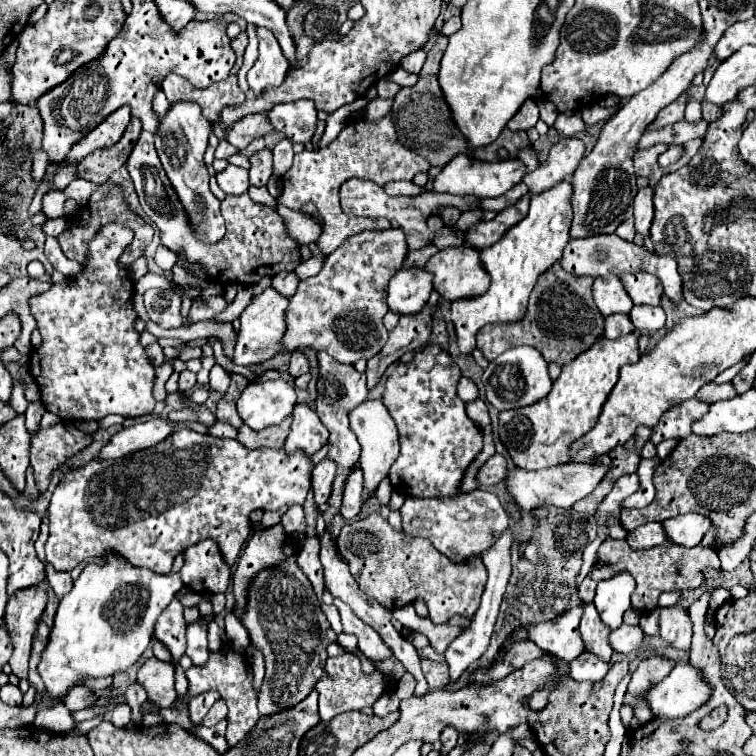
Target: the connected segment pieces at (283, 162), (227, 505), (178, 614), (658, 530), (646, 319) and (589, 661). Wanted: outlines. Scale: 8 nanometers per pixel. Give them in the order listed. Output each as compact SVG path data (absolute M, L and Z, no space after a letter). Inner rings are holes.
M283 138L281 142L277 142L277 146L273 148L273 158L275 158L273 176L281 178L291 168L291 162L293 162L293 144L291 144L291 140Z
M177 428L171 436L167 436L163 442L151 446L151 448L145 448L143 452L135 452L127 458L121 458L121 460L107 460L107 462L97 462L97 460L91 460L89 464L77 468L77 470L69 470L61 482L57 484L53 496L51 496L51 504L49 504L49 518L51 518L51 524L49 524L49 540L47 540L47 546L45 546L45 552L47 552L47 560L55 566L55 570L67 570L71 572L77 564L81 564L83 560L91 560L91 558L97 558L101 556L103 552L107 550L113 550L117 554L121 554L127 562L131 562L133 566L143 566L143 568L149 568L153 572L171 572L173 568L173 558L183 552L187 546L203 540L203 538L215 538L215 542L219 542L219 546L223 548L223 558L227 558L227 562L235 564L245 540L249 538L251 534L251 520L249 520L249 514L253 510L279 510L283 506L291 508L295 504L303 506L305 504L305 498L311 490L311 472L313 472L313 458L307 456L303 450L297 450L293 454L285 452L283 448L281 450L275 450L275 448L257 448L257 450L249 450L245 448L241 442L237 440L225 440L225 438L217 438L217 436L211 436L211 434L199 434L191 428Z
M175 596L167 610L161 612L155 624L155 636L161 640L173 654L173 664L179 662L181 654L185 652L185 618L183 618L183 604Z
M651 522L631 530L627 536L627 542L634 550L642 550L655 548L657 544L667 544L669 538L661 522Z
M633 306L629 318L637 330L655 332L665 326L665 312L661 306Z
M584 650L579 657L570 662L571 672L570 676L577 681L590 680L596 682L598 680L598 673L608 671L612 663L605 662L595 654Z

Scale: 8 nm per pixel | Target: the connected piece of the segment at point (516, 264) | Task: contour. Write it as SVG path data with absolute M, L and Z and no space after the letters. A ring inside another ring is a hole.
M563 180L549 190L535 194L531 198L529 214L521 222L517 222L511 230L507 230L499 242L483 250L483 264L487 266L487 272L491 276L489 290L477 298L461 298L451 304L451 318L463 354L469 354L475 348L475 334L485 324L513 322L525 316L527 300L539 274L561 258L563 248L571 238L569 236L573 220L571 196L573 196L573 186L569 180Z

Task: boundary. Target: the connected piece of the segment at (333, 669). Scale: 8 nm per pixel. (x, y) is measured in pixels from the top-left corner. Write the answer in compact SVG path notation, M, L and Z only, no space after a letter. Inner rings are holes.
M343 652L341 656L335 656L335 658L327 658L325 672L315 688L319 690L321 722L329 722L331 718L335 718L341 712L347 712L347 710L363 710L367 706L373 706L373 702L385 692L385 684L381 680L379 672L375 672L371 676L363 674L359 658L349 652Z

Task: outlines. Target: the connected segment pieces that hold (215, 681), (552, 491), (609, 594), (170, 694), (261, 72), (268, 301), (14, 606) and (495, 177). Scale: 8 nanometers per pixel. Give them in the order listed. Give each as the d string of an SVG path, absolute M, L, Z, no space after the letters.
M225 644L221 650L209 652L207 664L203 664L203 666L193 664L185 674L189 680L189 690L185 696L179 696L183 706L187 706L195 696L199 696L203 692L209 692L209 690L219 692L229 708L227 740L229 740L229 746L237 746L255 728L257 720L261 718L261 714L257 710L257 690L253 686L253 668L251 668L249 658L243 652L237 652L229 644Z
M595 462L595 464L561 464L553 468L543 468L543 470L523 470L523 468L513 468L507 474L509 482L509 492L511 498L525 510L539 508L541 504L553 504L561 508L571 508L577 500L583 500L589 496L595 486L605 478L609 472L609 466Z
M619 572L597 584L597 594L595 594L593 604L595 604L601 620L609 628L615 630L621 626L621 618L631 604L629 596L633 590L635 590L635 580L627 572L623 572L623 574Z
M155 656L147 658L143 662L143 666L137 670L137 682L141 682L145 686L149 698L157 706L169 708L177 700L171 662L163 662Z
M257 28L257 36L259 36L259 58L247 72L247 82L255 96L265 94L267 88L281 86L291 70L291 64L283 56L279 42L275 42L275 36L263 28Z
M267 288L263 294L259 294L251 300L251 304L239 316L241 328L239 328L235 354L233 354L235 364L253 366L253 364L269 360L271 356L275 356L283 350L283 336L287 332L287 320L285 320L287 306L289 306L289 298L283 296L281 292L277 292L275 288Z
M43 580L35 586L17 590L9 596L5 624L11 630L15 652L9 660L9 666L15 676L27 678L29 654L33 646L33 638L37 632L37 624L43 620L43 610L47 606L47 590L49 582Z
M467 154L455 156L443 170L433 178L435 192L449 192L455 196L475 196L475 198L493 198L505 194L509 188L521 182L525 166L521 160L501 160L501 162L481 162Z

